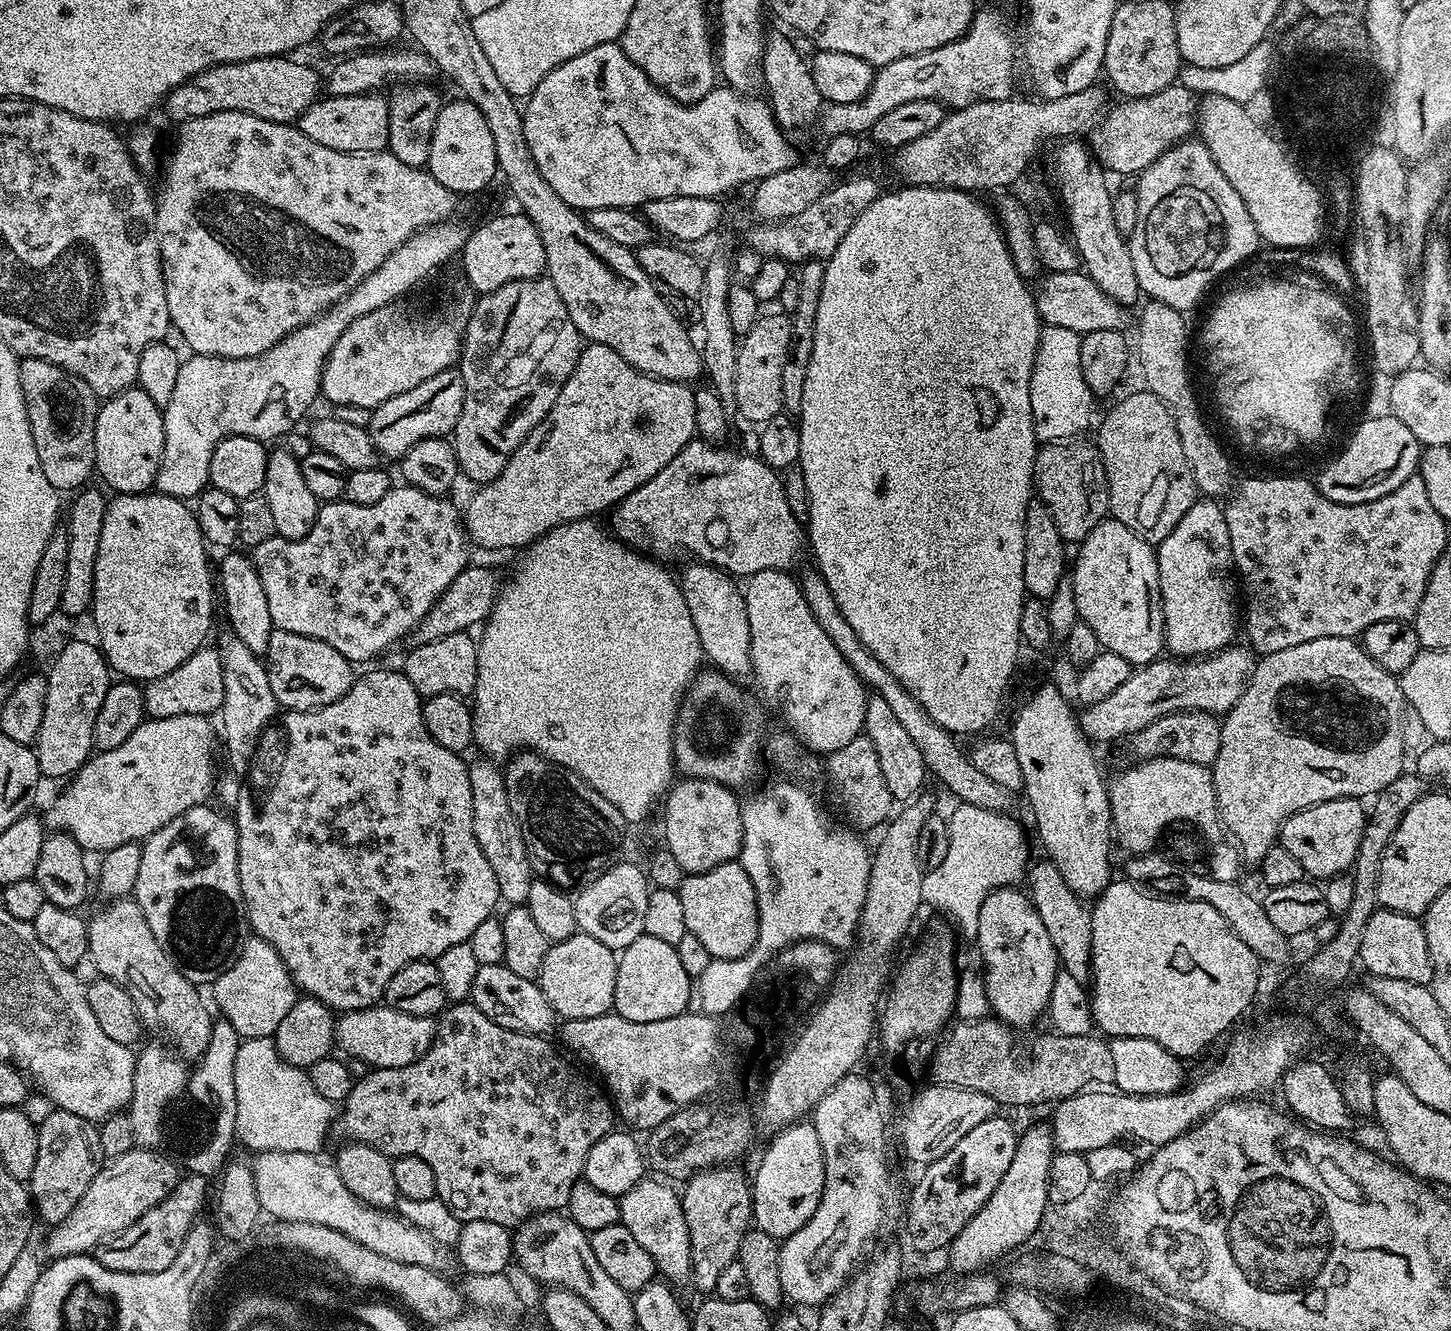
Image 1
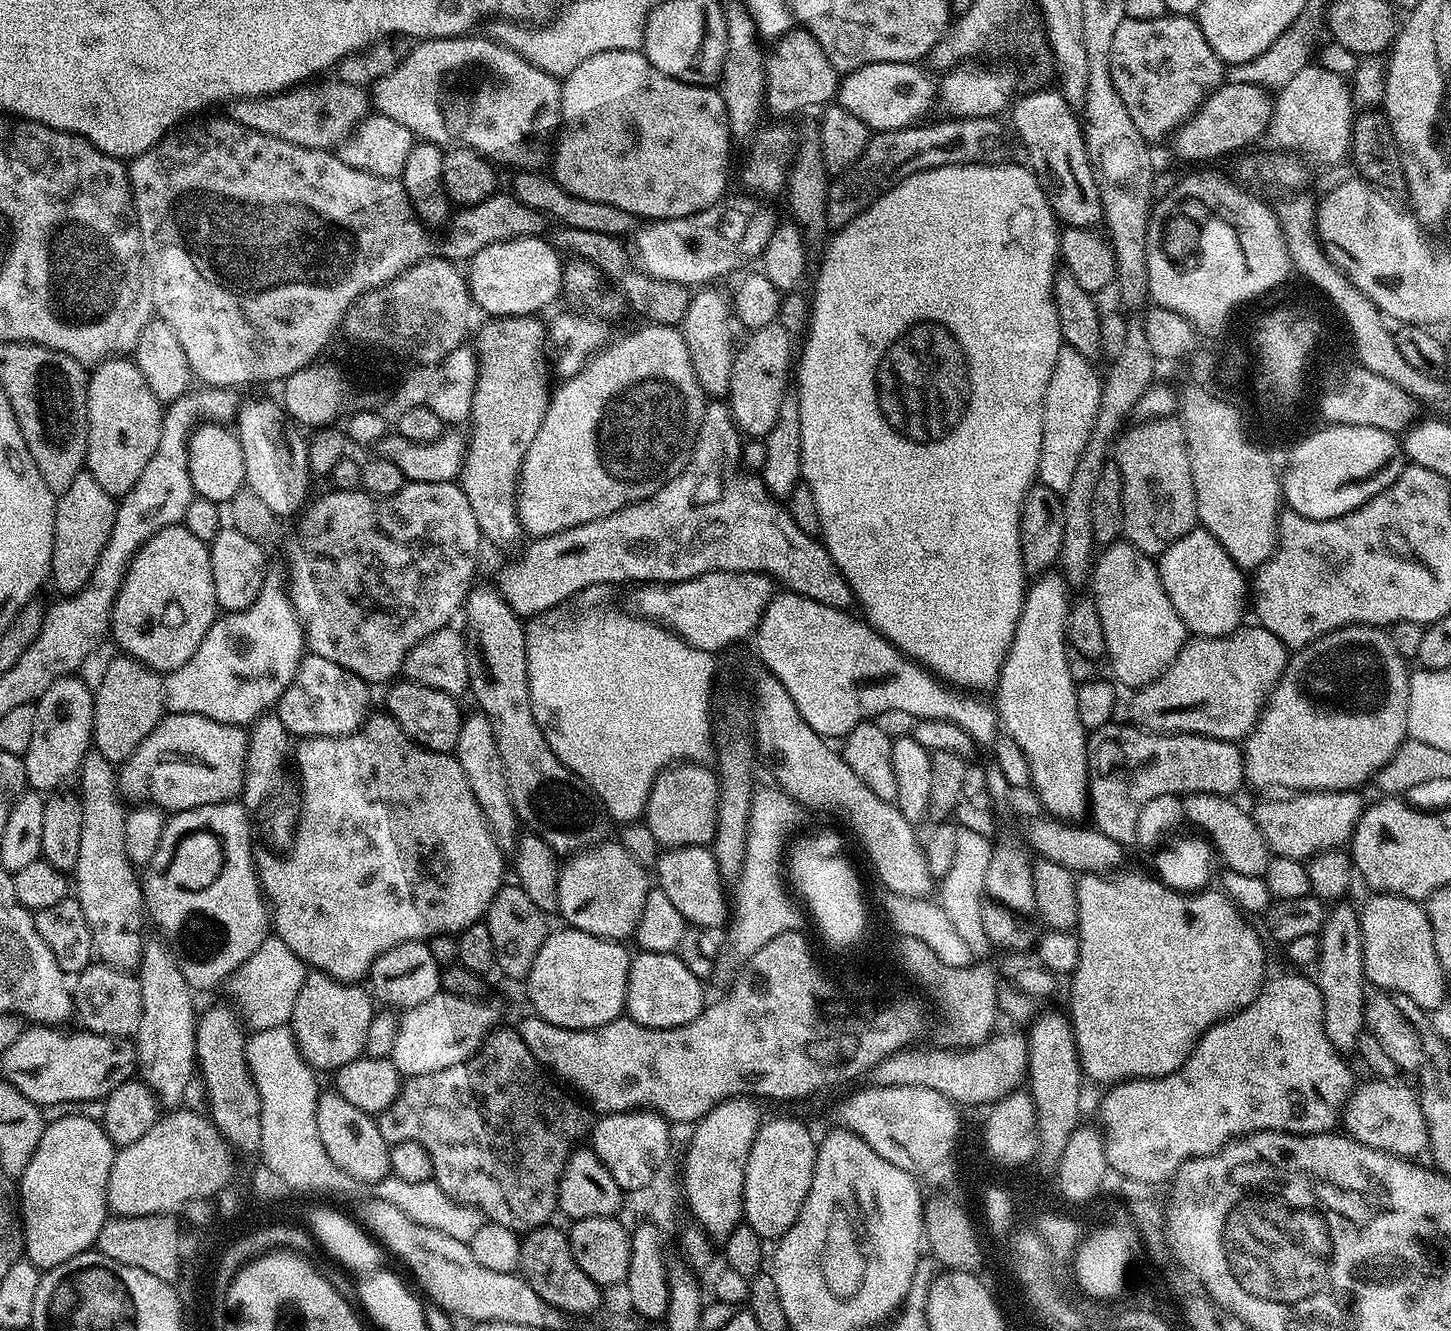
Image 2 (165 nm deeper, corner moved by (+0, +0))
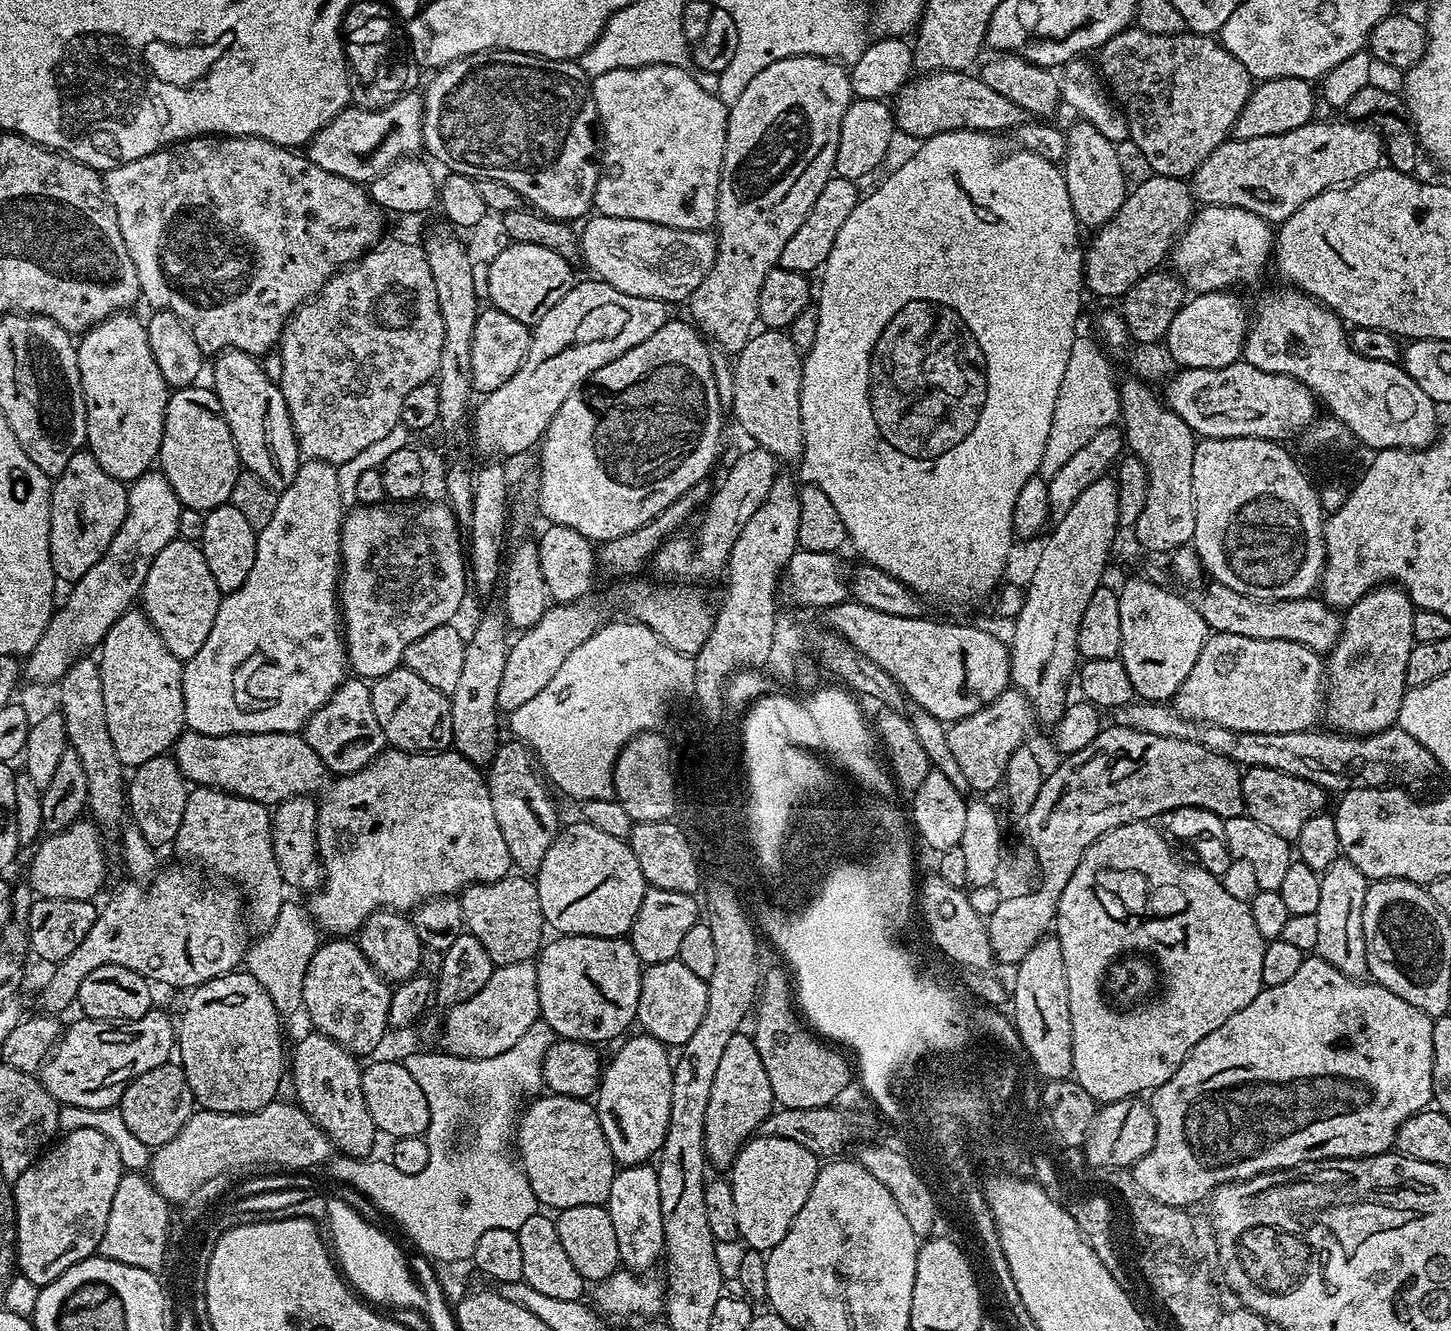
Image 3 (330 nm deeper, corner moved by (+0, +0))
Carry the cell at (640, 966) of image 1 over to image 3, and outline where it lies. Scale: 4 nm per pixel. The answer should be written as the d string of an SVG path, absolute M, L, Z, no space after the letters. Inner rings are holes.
M679 958L649 964L640 973L640 993L636 1020L647 1035L666 1046L683 1046L698 1030L702 1014L706 1014L708 981L698 978L689 968L682 966Z

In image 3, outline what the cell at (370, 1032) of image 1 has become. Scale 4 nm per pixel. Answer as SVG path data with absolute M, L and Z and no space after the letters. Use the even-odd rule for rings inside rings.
M535 963L527 964L501 964L493 967L490 978L478 994L466 998L466 1002L454 1005L447 1009L448 1016L442 1020L442 1031L439 1033L439 1047L445 1052L462 1058L494 1058L494 1054L502 1054L526 1034L534 1026L534 1022L540 1019L540 1003L538 1002L538 974Z

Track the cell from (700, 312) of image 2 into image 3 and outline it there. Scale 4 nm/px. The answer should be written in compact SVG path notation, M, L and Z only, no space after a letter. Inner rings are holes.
M791 56L770 62L766 70L751 79L750 84L743 90L742 96L731 104L728 110L728 129L726 130L726 146L724 147L724 157L722 158L722 170L720 171L720 185L718 186L718 210L716 211L716 223L714 225L714 235L716 238L716 261L714 266L710 266L710 274L702 278L702 286L694 290L686 307L692 311L691 319L695 327L717 349L729 354L739 354L746 346L746 342L752 339L758 328L760 315L758 314L758 293L762 290L762 282L770 270L780 263L782 246L793 236L798 226L806 222L806 214L810 214L810 206L814 206L814 198L822 194L822 186L834 175L836 167L836 154L838 152L838 130L842 124L842 114L852 105L854 99L849 69L841 64L839 60L827 60L821 56Z

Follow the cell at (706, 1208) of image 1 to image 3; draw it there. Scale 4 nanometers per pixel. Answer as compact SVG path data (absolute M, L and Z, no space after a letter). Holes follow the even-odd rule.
M738 1034L730 1038L722 1059L718 1061L718 1070L714 1074L714 1087L710 1089L710 1103L706 1105L704 1123L704 1155L707 1163L716 1168L731 1169L736 1161L736 1153L759 1133L762 1122L774 1111L772 1087L762 1066L756 1044L751 1035Z

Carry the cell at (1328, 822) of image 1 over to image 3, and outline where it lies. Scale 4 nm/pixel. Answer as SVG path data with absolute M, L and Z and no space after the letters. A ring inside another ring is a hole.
M1249 768L1240 777L1244 807L1247 815L1253 816L1266 830L1274 830L1282 838L1295 841L1298 830L1314 818L1314 814L1325 811L1326 793L1314 782L1306 782L1306 778L1294 778L1290 774L1282 774L1282 770L1269 768Z

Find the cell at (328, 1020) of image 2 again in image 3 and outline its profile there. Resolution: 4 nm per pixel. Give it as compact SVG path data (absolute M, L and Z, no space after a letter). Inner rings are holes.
M328 938L321 943L320 949L310 958L310 966L306 966L306 982L302 984L303 1011L308 1012L311 1027L329 1036L343 1048L357 1058L371 1057L376 1047L384 1040L384 1035L390 1032L388 1015L390 1014L390 998L392 988L389 981L383 980L370 966L366 954L362 954L359 943L348 938Z

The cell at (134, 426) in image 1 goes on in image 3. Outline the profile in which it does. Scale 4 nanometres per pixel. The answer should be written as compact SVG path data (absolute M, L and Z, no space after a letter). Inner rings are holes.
M128 310L115 312L83 333L76 345L78 374L86 406L87 451L98 458L98 466L102 466L106 474L125 482L137 480L157 463L170 395L168 383L162 378L162 370L158 370L158 362L154 362L154 354L150 354L145 321L132 314Z

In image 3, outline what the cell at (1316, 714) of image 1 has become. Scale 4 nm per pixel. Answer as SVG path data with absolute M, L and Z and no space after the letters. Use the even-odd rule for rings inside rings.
M1381 586L1373 588L1367 592L1358 602L1354 602L1352 608L1347 609L1342 616L1342 627L1340 629L1340 637L1331 652L1326 656L1326 707L1322 713L1323 719L1328 720L1327 727L1332 732L1340 732L1349 736L1369 736L1370 734L1378 734L1382 730L1393 727L1398 718L1398 710L1402 710L1402 698L1406 691L1406 666L1410 662L1410 654L1414 647L1414 622L1412 614L1414 605L1412 599L1408 597L1407 592L1399 586Z

